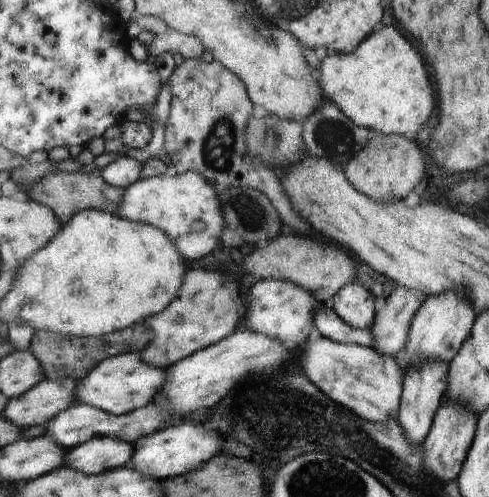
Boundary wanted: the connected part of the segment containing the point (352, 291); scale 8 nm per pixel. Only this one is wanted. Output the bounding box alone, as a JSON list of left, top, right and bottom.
[332,283,374,330]

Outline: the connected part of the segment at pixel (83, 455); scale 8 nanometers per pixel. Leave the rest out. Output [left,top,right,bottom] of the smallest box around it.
[63,436,134,474]

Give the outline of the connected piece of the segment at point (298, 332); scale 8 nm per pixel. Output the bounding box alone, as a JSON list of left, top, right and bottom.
[244,279,320,350]

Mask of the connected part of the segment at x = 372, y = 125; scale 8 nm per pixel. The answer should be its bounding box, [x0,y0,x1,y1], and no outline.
[319,26,434,134]

